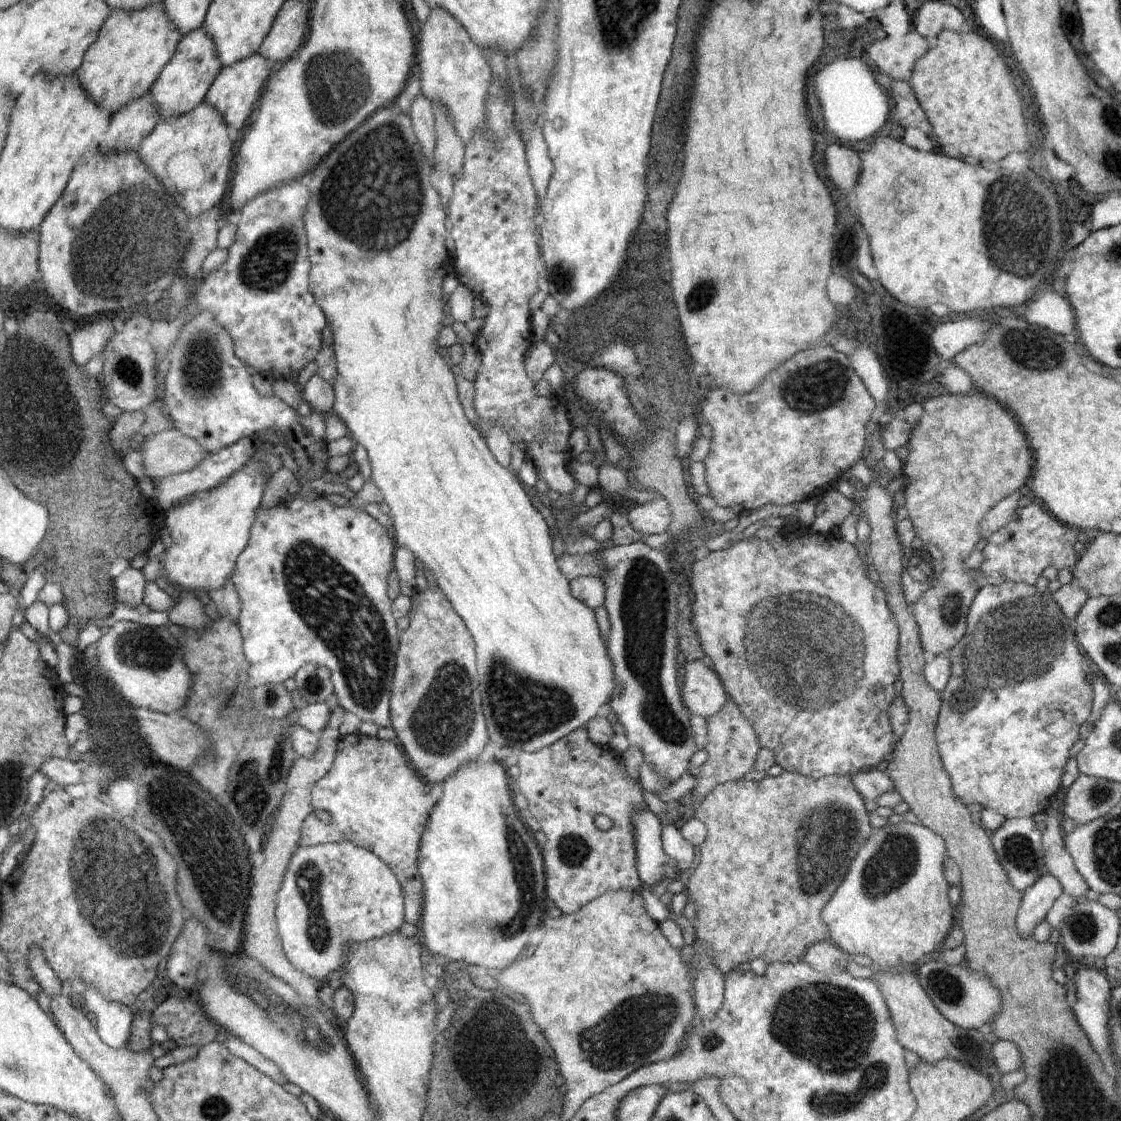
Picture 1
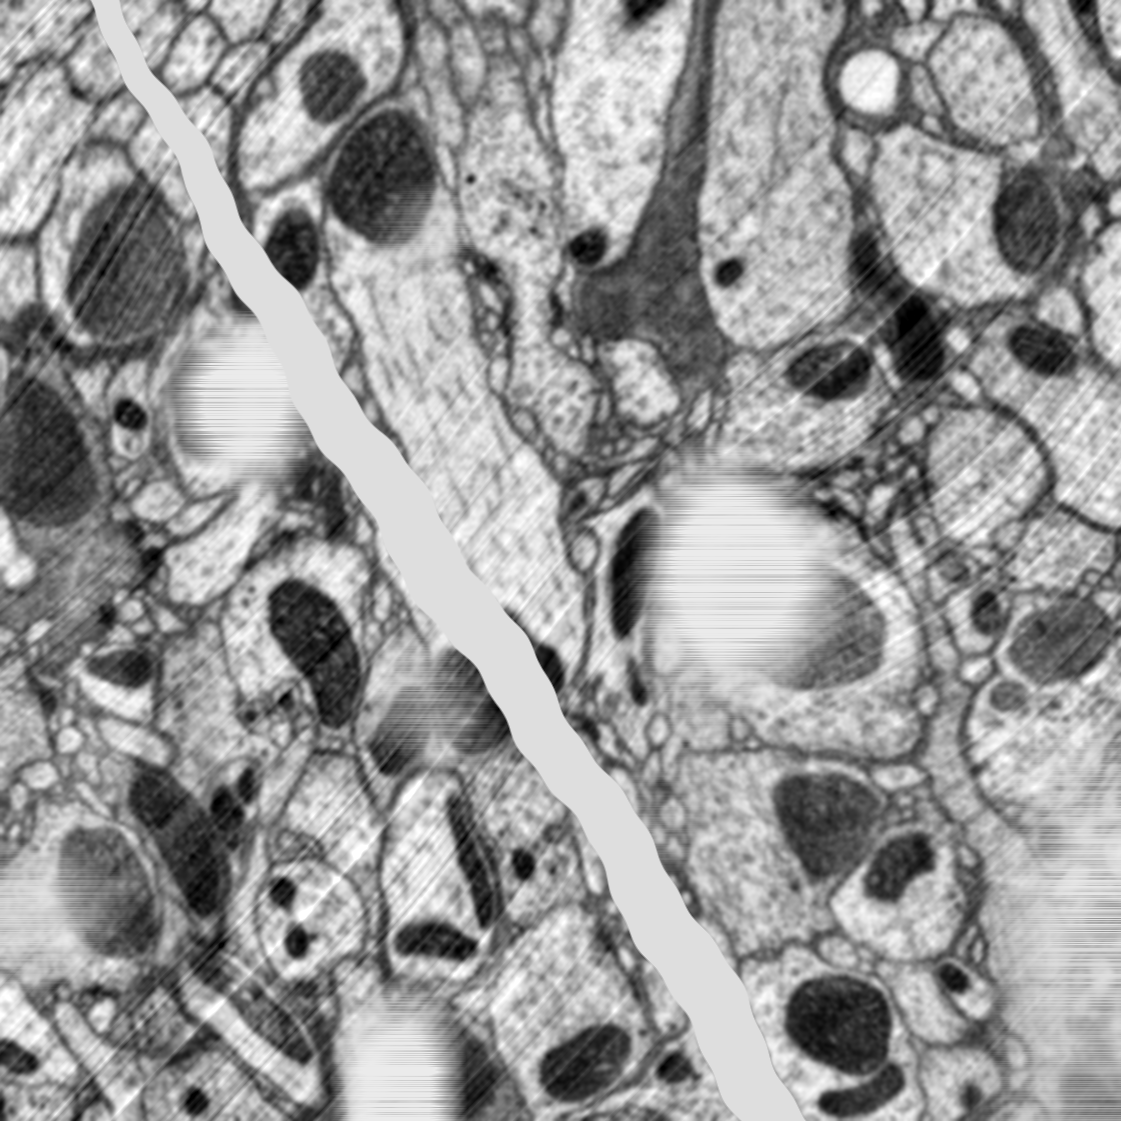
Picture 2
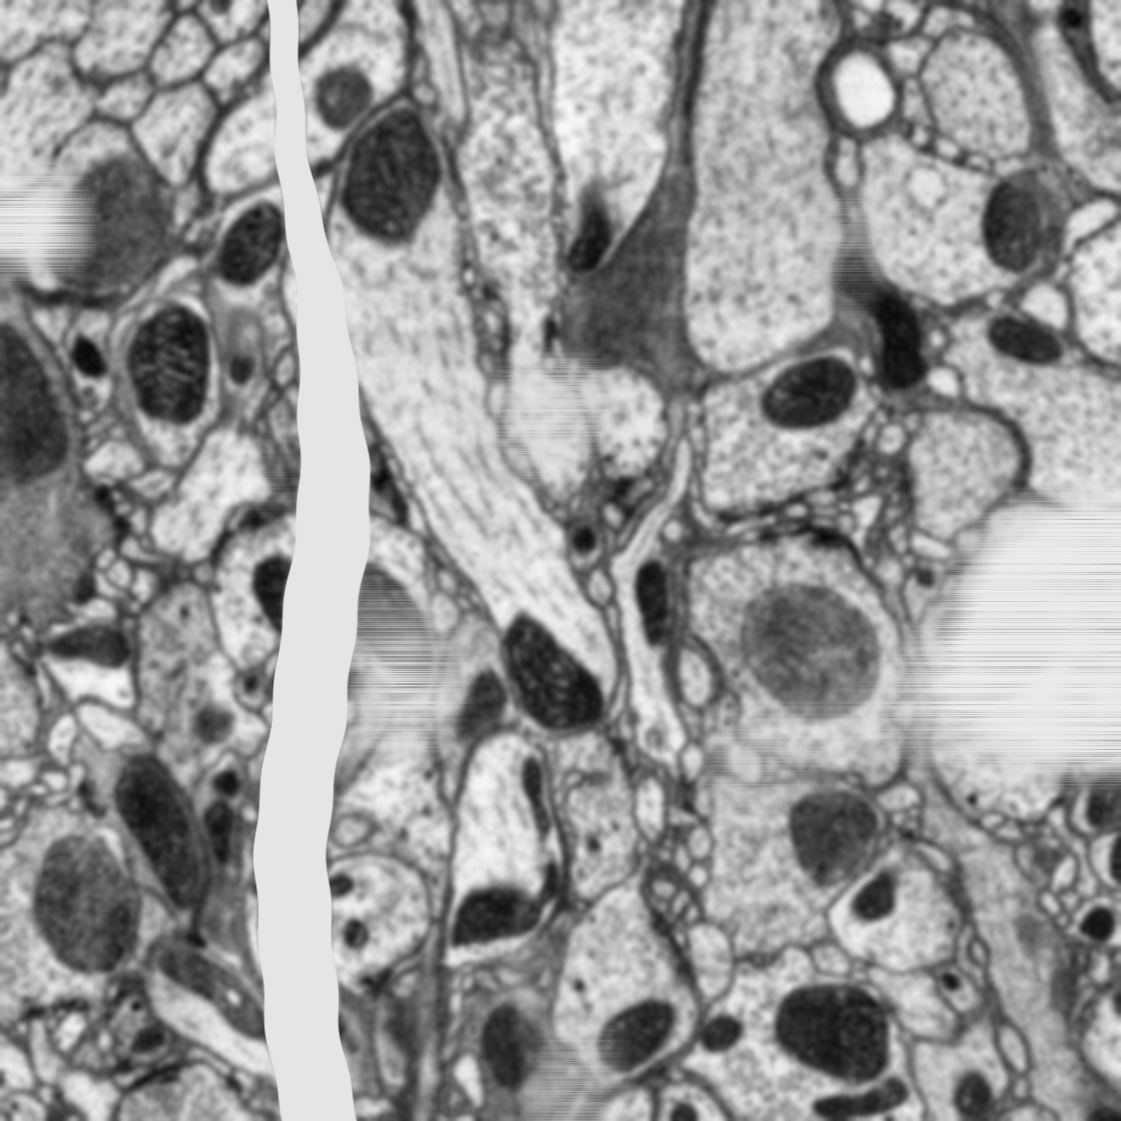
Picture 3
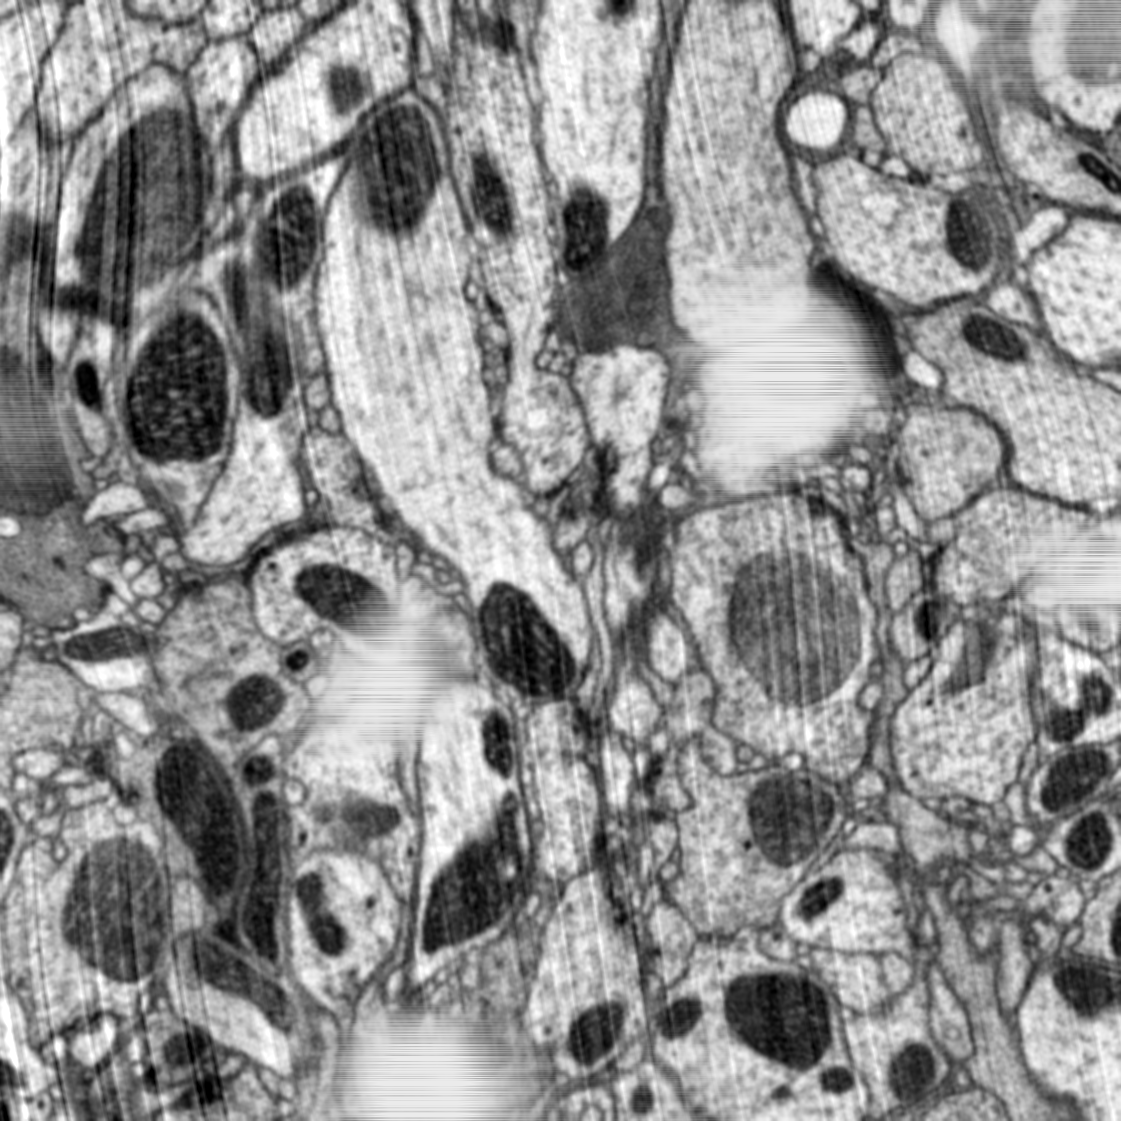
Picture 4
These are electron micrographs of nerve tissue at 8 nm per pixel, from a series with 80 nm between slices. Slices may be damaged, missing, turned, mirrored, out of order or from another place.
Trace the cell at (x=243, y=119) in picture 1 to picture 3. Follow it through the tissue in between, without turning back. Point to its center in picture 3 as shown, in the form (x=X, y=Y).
(x=236, y=62)

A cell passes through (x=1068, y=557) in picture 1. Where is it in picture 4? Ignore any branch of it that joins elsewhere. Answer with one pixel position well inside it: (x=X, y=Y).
(x=1006, y=533)

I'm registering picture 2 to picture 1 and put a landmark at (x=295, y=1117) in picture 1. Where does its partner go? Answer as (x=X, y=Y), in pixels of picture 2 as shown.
(x=275, y=1118)

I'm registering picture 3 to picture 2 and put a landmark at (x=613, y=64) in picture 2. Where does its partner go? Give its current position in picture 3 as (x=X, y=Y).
(x=615, y=68)

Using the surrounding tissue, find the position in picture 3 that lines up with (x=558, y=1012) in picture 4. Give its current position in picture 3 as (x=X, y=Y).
(x=587, y=1013)

